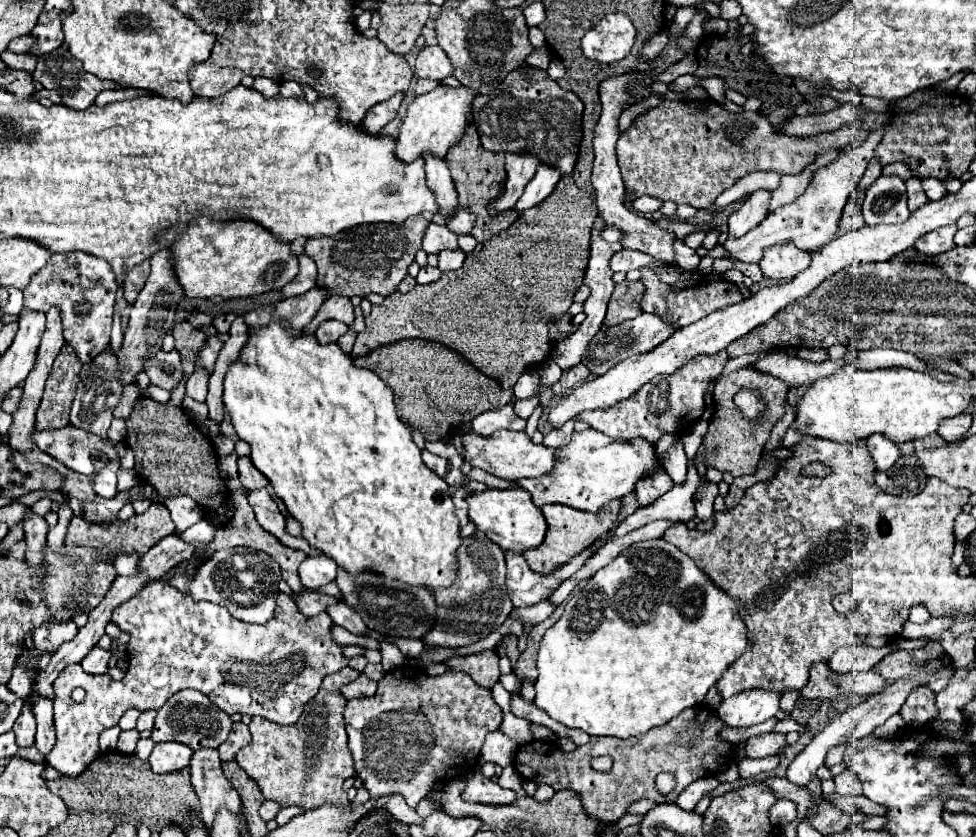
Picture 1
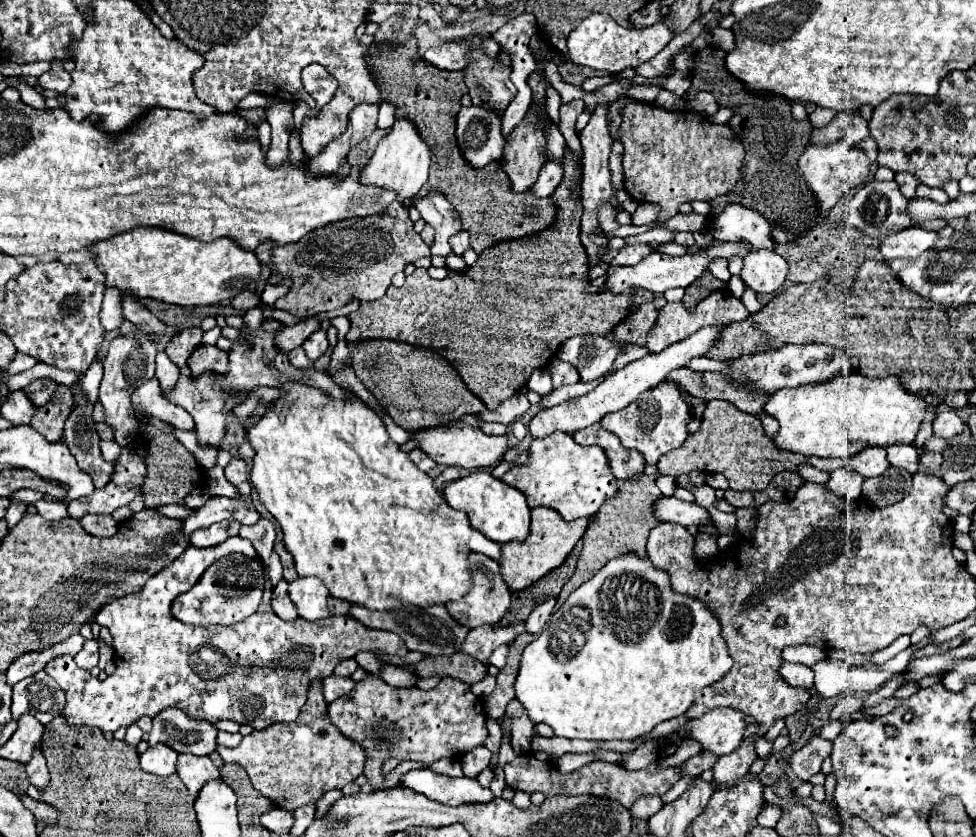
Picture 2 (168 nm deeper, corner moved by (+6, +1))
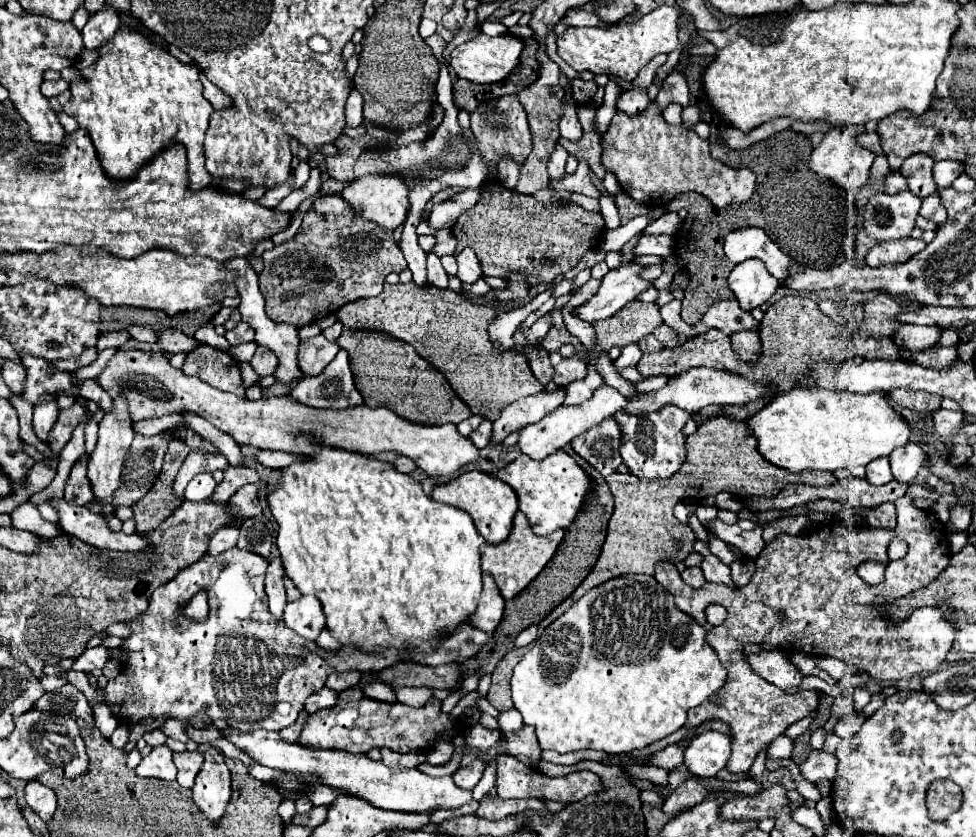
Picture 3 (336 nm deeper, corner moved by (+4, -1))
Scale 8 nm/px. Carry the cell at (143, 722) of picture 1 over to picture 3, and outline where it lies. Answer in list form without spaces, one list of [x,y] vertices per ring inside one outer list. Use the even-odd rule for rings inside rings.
[[[154,729],[154,731],[144,733],[144,741],[146,741],[150,747],[160,747],[160,745],[166,743],[166,735],[164,735],[160,729]]]

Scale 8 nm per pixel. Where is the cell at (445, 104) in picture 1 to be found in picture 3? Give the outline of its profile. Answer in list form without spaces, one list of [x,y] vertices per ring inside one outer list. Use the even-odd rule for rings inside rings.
[[[370,175],[370,177],[354,179],[340,193],[340,197],[350,205],[350,209],[356,215],[362,215],[362,219],[374,221],[374,225],[378,225],[384,231],[394,231],[398,225],[404,223],[404,219],[408,215],[408,209],[410,209],[408,193],[410,193],[410,187],[398,175]]]

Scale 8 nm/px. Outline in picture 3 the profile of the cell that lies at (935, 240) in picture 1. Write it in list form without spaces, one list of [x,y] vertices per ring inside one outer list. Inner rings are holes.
[[[906,237],[906,241],[878,243],[868,251],[866,263],[870,267],[880,267],[880,263],[896,265],[896,263],[908,261],[910,257],[914,257],[914,253],[920,253],[924,247],[926,247],[926,243],[922,239],[914,239],[914,237]]]

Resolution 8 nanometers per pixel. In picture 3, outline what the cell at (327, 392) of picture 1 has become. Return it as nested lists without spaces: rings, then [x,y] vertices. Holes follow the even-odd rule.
[[[318,445],[318,451],[314,457],[306,457],[304,461],[296,461],[290,467],[282,469],[280,487],[268,495],[272,517],[278,523],[278,549],[284,561],[284,571],[296,585],[296,589],[302,595],[314,595],[322,603],[322,611],[326,615],[326,629],[336,637],[340,647],[354,645],[362,653],[382,653],[384,649],[392,647],[398,651],[398,661],[410,661],[410,653],[434,653],[438,649],[444,635],[450,635],[456,627],[470,621],[470,615],[474,613],[478,605],[478,597],[482,591],[482,571],[480,571],[480,545],[484,543],[482,535],[476,533],[476,527],[472,523],[472,517],[458,509],[443,503],[432,501],[432,497],[424,495],[422,485],[404,475],[398,473],[390,463],[382,463],[376,459],[370,459],[360,453],[340,451],[334,447],[322,447]]]

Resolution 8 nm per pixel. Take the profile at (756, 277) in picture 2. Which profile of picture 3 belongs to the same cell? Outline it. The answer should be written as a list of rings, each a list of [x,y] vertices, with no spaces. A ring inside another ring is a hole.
[[[748,259],[738,263],[728,275],[728,287],[744,311],[752,311],[766,303],[778,289],[778,281],[770,277],[762,261]]]

